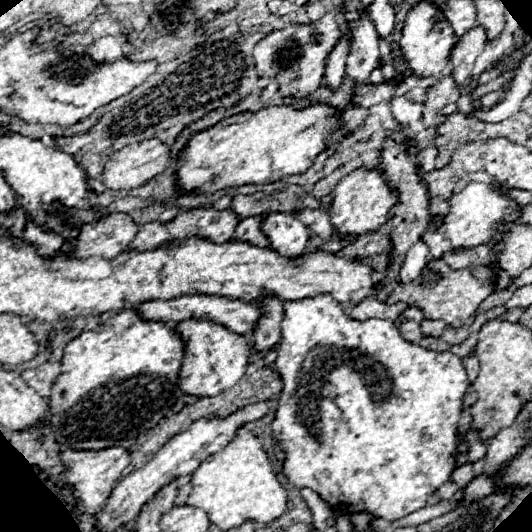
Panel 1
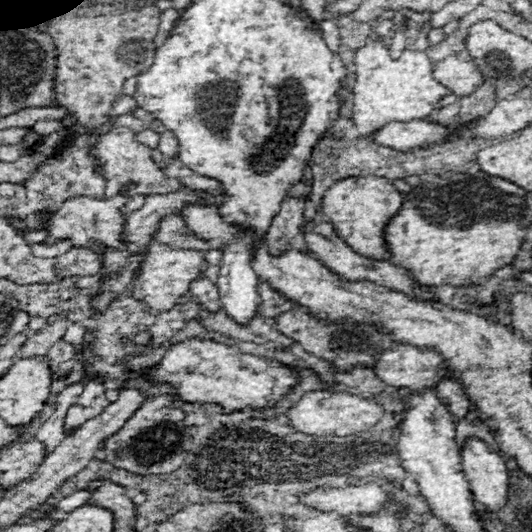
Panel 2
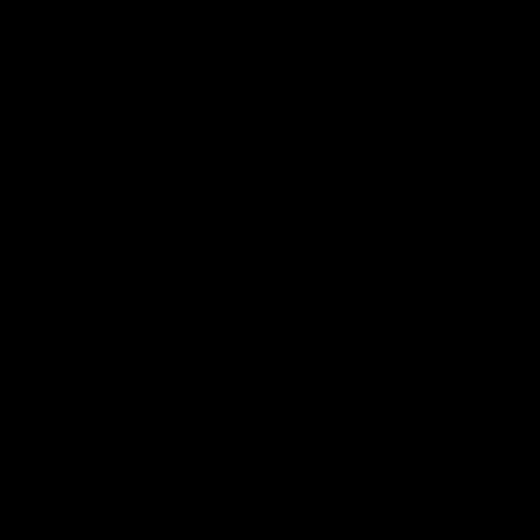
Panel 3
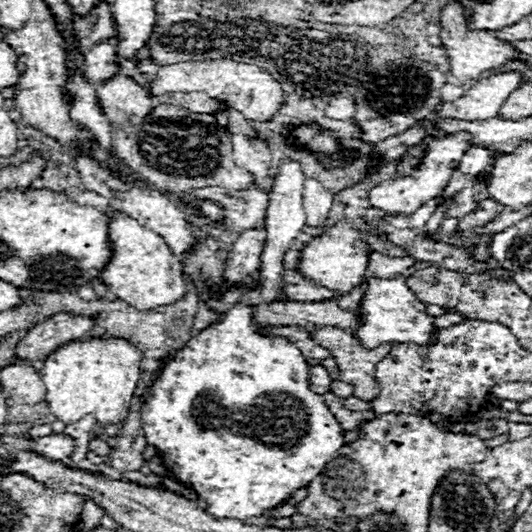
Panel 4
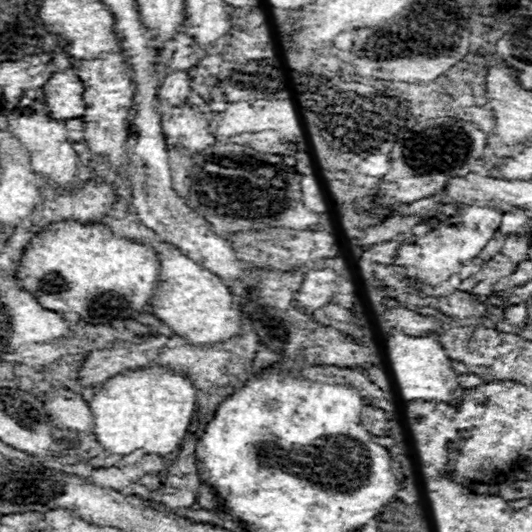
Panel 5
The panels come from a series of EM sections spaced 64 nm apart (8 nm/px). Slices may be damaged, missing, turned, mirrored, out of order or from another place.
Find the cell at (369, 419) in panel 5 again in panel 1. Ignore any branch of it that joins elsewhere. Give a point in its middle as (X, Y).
(410, 330)

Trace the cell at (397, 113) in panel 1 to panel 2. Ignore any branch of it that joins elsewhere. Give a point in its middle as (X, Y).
(73, 334)

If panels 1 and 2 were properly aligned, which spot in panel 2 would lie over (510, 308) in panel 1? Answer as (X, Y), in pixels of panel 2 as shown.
(66, 120)

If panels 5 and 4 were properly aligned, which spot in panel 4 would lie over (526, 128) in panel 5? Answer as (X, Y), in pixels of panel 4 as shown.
(481, 66)

